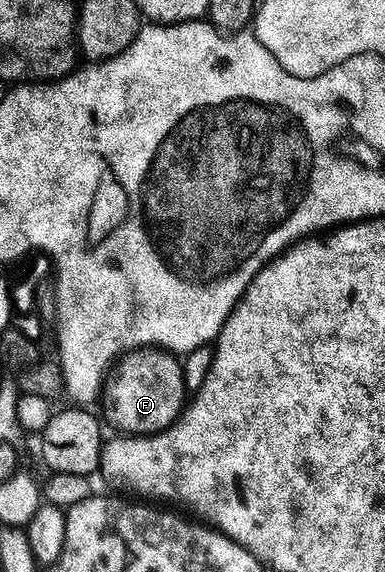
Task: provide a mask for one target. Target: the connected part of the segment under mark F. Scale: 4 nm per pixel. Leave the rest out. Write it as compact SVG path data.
M119 362L113 375L105 388L104 399L106 395L106 403L111 411L110 419L122 430L119 432L130 437L161 435L182 415L188 392L182 379L181 362L162 363L162 367L142 367L142 371Z

